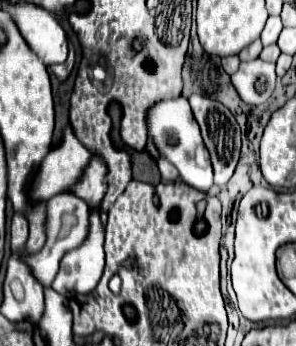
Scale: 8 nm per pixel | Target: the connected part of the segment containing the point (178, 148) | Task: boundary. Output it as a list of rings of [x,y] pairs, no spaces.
[[[183,96],[173,98],[173,100],[161,100],[149,110],[147,122],[149,122],[149,136],[157,144],[159,154],[175,164],[183,182],[201,192],[209,190],[213,184],[213,168],[211,168],[209,152],[205,148],[201,132],[199,132],[199,124],[195,122],[195,118],[191,114],[189,102]]]

